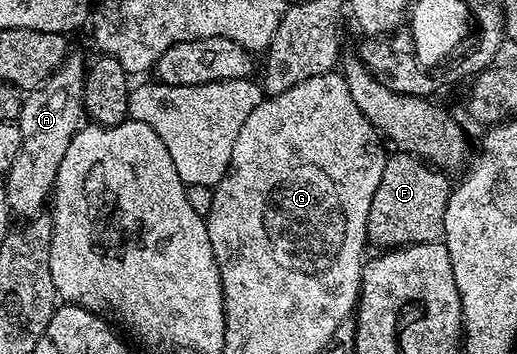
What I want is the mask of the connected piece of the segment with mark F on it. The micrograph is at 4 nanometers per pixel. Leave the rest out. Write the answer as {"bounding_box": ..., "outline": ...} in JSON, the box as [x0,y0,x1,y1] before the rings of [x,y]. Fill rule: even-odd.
{"bounding_box":[367,152,453,248],"outline":[[[395,152],[388,157],[381,184],[373,196],[367,221],[367,241],[375,248],[416,246],[442,239],[445,212],[451,199],[453,182],[444,171],[410,152]]]}

